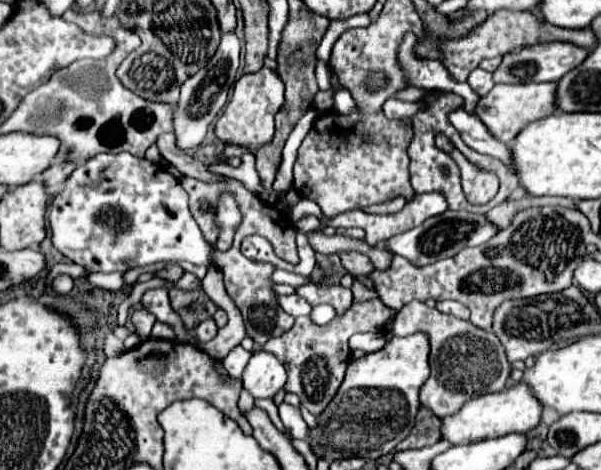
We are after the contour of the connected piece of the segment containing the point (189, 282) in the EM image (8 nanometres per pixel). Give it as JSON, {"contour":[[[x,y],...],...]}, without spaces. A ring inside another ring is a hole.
{"contour":[[[185,273],[185,275],[175,283],[175,287],[181,287],[181,289],[191,291],[191,289],[199,289],[199,287],[201,287],[201,281],[199,281],[193,273]]]}

